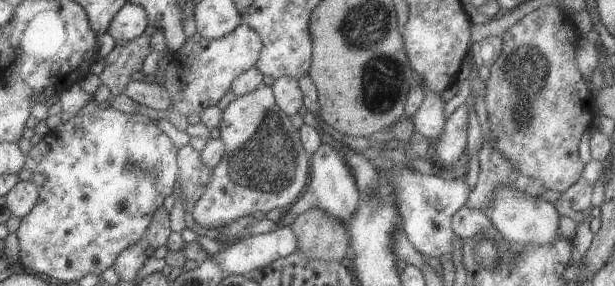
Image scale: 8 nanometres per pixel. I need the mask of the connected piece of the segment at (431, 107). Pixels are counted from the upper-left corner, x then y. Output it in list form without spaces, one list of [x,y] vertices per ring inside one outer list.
[[[423,88],[424,100],[416,114],[412,116],[413,131],[423,135],[428,141],[435,139],[444,129],[444,101],[441,93]]]

